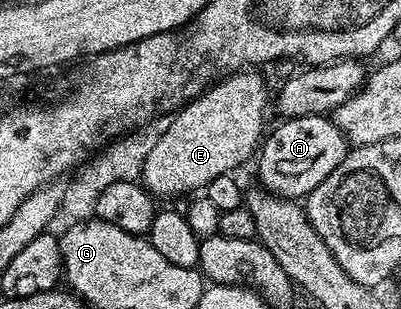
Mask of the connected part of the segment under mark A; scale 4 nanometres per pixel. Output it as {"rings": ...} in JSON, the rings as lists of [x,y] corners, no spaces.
{"rings":[[[312,114],[311,116],[299,116],[278,121],[278,126],[266,133],[256,155],[257,178],[262,187],[270,194],[278,194],[281,198],[294,200],[304,199],[316,186],[323,184],[335,168],[339,168],[341,161],[349,155],[351,143],[345,139],[345,133],[334,124],[332,117],[324,114]]]}

